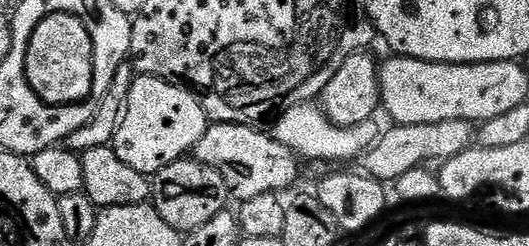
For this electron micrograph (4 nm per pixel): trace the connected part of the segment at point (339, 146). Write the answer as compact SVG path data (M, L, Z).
M303 104L288 108L276 119L272 126L272 133L284 148L288 148L299 159L310 162L342 162L338 164L350 164L350 161L361 159L362 155L378 141L380 126L377 121L371 120L355 126L337 126L328 120L328 116L322 111L321 105Z

